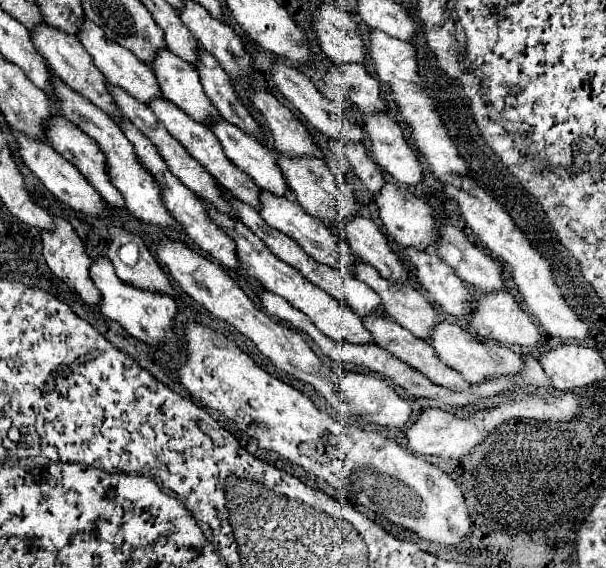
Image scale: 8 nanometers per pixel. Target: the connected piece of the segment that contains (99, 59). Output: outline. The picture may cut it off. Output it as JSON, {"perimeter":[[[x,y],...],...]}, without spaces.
{"perimeter":[[[91,21],[83,23],[79,41],[83,43],[85,51],[93,57],[95,65],[99,67],[99,71],[103,71],[107,83],[115,83],[115,87],[123,87],[129,95],[135,95],[135,99],[139,99],[145,105],[151,103],[151,99],[163,97],[163,93],[159,91],[159,85],[155,81],[155,73],[143,61],[139,61],[131,51],[127,51],[125,47],[117,45],[115,41],[109,41],[95,23],[91,23]]]}

